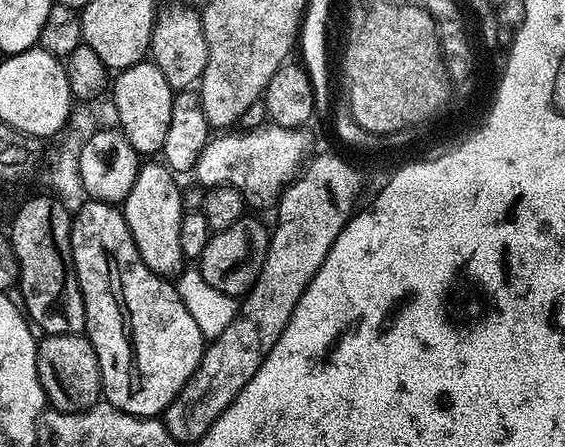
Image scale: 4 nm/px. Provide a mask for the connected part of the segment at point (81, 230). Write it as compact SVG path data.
M84 201L84 204L77 211L74 211L72 215L72 256L74 257L74 269L80 282L82 297L84 298L84 308L86 309L84 331L94 345L94 353L98 353L100 385L103 398L111 403L112 406L118 408L119 411L125 411L131 415L141 417L159 416L171 405L177 393L184 388L186 381L194 373L194 369L198 369L200 358L204 355L204 348L206 346L202 329L198 329L194 317L190 317L190 309L186 309L186 305L182 305L182 297L178 297L175 282L169 281L163 275L155 275L146 265L146 261L142 261L142 257L138 253L138 245L134 245L134 237L126 225L123 210L119 206L99 201Z

